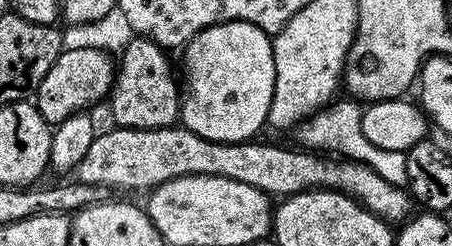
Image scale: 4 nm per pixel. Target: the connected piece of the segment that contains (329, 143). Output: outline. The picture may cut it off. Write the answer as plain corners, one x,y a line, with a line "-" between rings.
353,98
345,99
331,101
322,110
305,118
295,127
294,134
297,138
295,141
308,150
331,152
333,155
348,160
360,161
375,170
376,174
379,174
386,182
405,187
407,182
406,154
402,151
383,150
373,145
364,135
363,105

